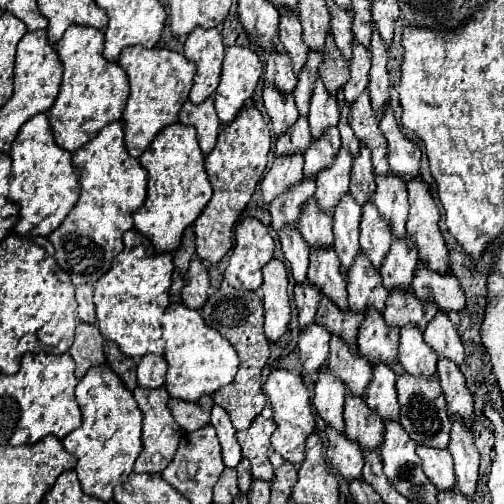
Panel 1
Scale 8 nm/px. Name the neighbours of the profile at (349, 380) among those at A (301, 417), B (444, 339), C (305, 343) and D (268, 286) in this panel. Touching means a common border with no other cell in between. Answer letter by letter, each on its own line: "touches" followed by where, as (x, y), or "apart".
A: apart
B: apart
C: touches (329, 351)
D: apart

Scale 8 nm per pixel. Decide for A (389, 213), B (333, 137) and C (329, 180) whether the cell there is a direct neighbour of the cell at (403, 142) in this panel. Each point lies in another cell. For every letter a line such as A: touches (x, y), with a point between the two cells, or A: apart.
A: touches (399, 176)
B: apart
C: apart

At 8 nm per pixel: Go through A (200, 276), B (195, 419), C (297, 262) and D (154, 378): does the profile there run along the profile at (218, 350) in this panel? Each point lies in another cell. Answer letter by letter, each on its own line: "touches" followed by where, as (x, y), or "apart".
A: touches (187, 305)
B: touches (189, 400)
C: apart
D: touches (166, 369)

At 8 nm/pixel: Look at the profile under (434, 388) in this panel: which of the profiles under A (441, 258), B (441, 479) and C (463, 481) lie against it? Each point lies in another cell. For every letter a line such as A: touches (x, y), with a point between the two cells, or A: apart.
A: apart
B: touches (432, 447)
C: touches (449, 432)

